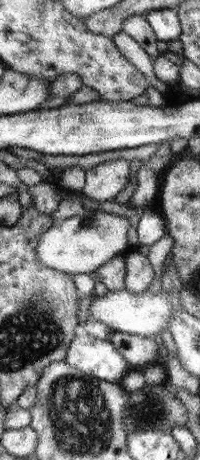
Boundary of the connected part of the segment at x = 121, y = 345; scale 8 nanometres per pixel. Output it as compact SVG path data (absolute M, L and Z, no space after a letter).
M113 331L109 340L115 345L117 351L125 356L129 365L135 369L162 363L159 347L154 338Z

